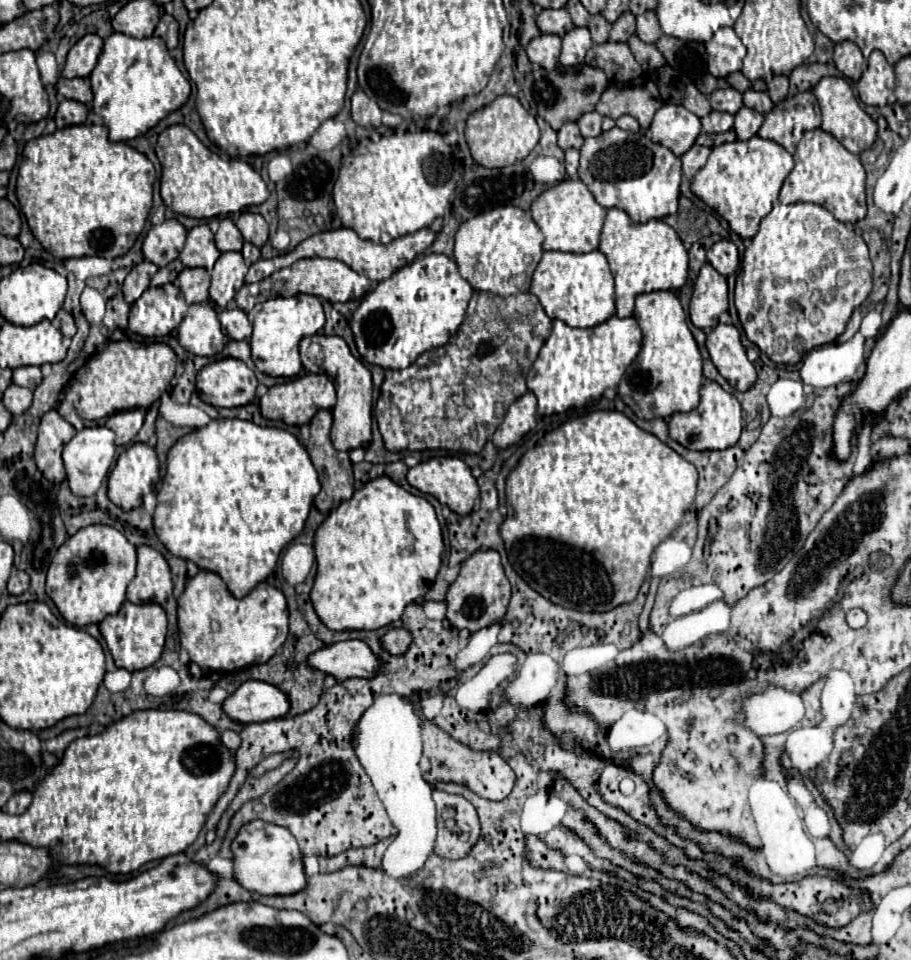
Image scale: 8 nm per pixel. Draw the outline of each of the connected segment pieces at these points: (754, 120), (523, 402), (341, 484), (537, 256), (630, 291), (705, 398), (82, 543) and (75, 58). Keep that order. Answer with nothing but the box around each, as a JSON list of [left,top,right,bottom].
[[735,108,763,140],[491,392,537,448],[307,410,353,512],[455,206,543,296],[599,208,687,318],[669,382,743,450],[47,524,135,626],[63,34,103,78]]

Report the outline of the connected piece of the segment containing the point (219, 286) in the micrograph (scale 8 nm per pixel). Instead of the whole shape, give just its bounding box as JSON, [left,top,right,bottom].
[209,252,247,306]

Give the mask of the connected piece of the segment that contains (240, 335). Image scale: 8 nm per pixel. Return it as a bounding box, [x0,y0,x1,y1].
[219,308,251,340]

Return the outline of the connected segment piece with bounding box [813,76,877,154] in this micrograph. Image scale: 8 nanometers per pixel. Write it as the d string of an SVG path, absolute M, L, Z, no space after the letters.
M831 76L831 78L825 78L825 80L819 80L819 84L813 88L817 100L819 100L819 106L821 106L821 112L823 112L823 124L821 128L829 134L833 134L849 152L853 154L861 154L863 150L867 150L875 138L877 138L877 122L859 106L857 98L853 96L853 90L851 86L839 78L839 76Z

